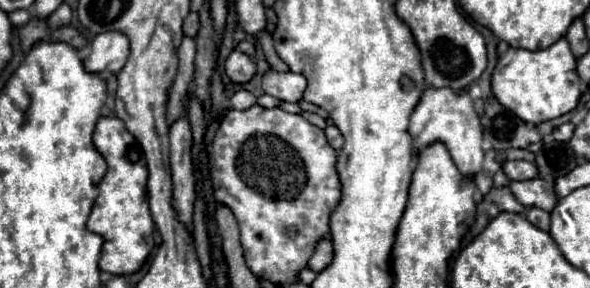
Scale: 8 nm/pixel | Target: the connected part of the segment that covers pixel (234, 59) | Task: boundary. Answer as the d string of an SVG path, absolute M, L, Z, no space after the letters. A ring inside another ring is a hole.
M232 51L224 63L224 71L226 75L234 81L234 83L246 83L254 77L256 73L256 65L254 61L244 55L242 51Z

